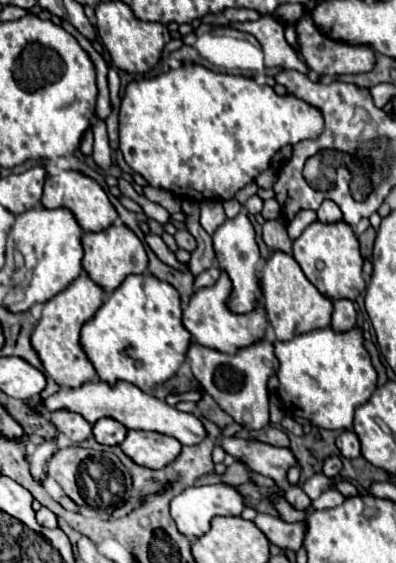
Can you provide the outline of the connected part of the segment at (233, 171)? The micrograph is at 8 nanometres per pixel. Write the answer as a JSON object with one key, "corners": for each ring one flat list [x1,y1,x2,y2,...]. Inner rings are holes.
{"corners":[[182,64,156,78,130,82,120,102,118,118,120,150,126,164,142,174,150,186,196,202,234,198,240,188,268,168,272,156,282,146,316,138,324,126,320,112,294,96,278,96,270,86,258,86,252,78,218,74,198,64]]}

